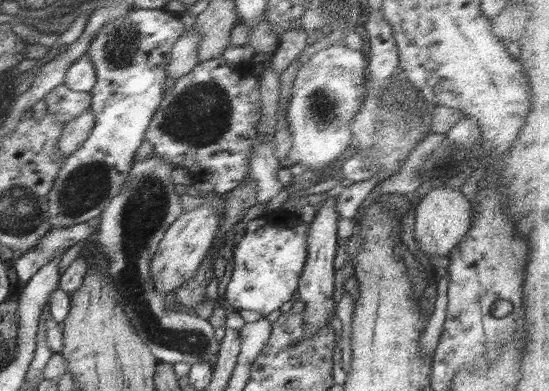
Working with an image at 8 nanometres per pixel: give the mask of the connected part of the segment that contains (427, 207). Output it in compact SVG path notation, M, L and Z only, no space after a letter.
M438 186L428 191L415 209L414 239L421 251L429 258L431 255L449 257L452 249L461 243L471 228L471 209L470 201L454 186Z

